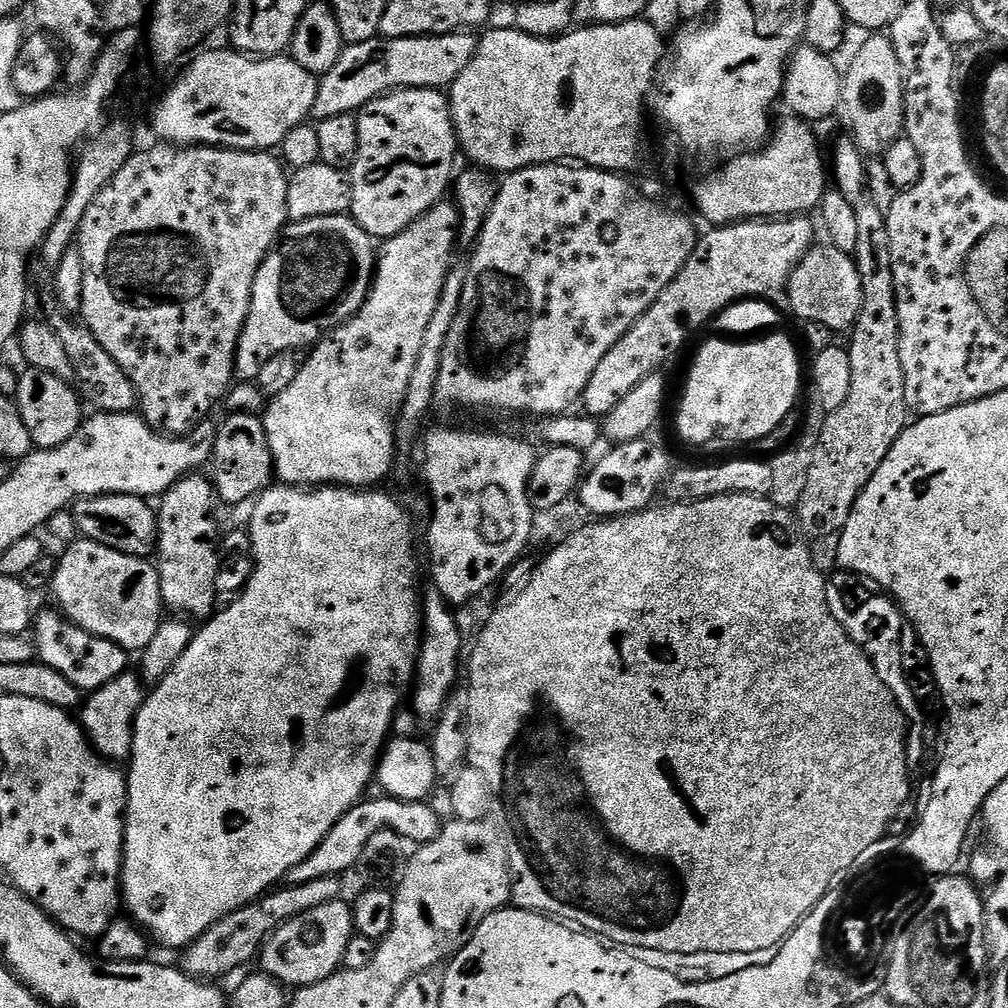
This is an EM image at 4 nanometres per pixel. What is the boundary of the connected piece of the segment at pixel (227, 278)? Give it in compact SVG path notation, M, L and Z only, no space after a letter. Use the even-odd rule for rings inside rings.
M160 142L157 143L157 145L157 148L144 148L141 152L140 149L133 151L132 157L126 162L126 166L122 166L122 170L118 170L118 174L114 174L110 186L106 186L106 190L102 190L102 194L98 194L98 198L94 198L94 206L90 206L90 210L86 210L86 218L82 218L78 246L82 250L82 266L84 267L84 273L82 274L82 306L80 307L79 315L82 317L83 323L87 324L88 329L92 331L96 338L98 338L98 342L102 342L106 354L110 354L110 358L114 358L114 362L118 362L118 366L122 366L122 370L126 370L126 378L130 378L130 382L134 382L138 397L138 408L144 419L148 421L148 424L152 428L165 434L182 436L196 430L192 428L198 427L199 424L211 414L212 407L214 407L219 400L221 403L233 387L234 377L236 376L236 347L240 341L240 335L244 329L246 318L250 314L254 278L258 274L258 270L262 266L262 262L268 256L269 252L276 247L286 225L289 223L288 211L286 210L289 173L286 171L285 165L281 163L275 155L269 154L267 151L238 152L235 150L225 150L215 146L173 146L167 142Z

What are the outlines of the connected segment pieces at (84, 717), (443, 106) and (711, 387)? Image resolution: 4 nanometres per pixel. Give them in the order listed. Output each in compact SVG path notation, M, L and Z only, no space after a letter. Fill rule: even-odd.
M135 671L123 672L116 680L102 685L83 701L78 712L82 725L93 749L101 757L112 762L124 762L132 755L132 728L136 724L136 715L144 705L145 685ZM80 715L80 716L79 716ZM124 760L124 761L120 761Z
M399 88L396 92L387 92L385 96L370 101L360 109L356 121L358 150L350 165L350 215L373 238L396 236L417 218L425 216L435 204L441 203L445 199L444 191L447 188L449 191L453 183L457 171L458 141L456 128L452 125L452 105L449 97L438 88Z
M769 334L763 338L753 339L751 342L729 342L724 338L715 338L709 344L704 344L700 348L700 353L696 356L696 361L692 364L692 369L688 372L688 381L684 384L684 397L680 400L680 413L676 416L676 428L680 431L680 436L688 444L708 444L712 439L725 440L728 444L748 444L755 445L757 440L762 439L786 414L790 414L797 407L796 399L800 396L800 356L796 353L796 348L792 345L792 340L785 334Z

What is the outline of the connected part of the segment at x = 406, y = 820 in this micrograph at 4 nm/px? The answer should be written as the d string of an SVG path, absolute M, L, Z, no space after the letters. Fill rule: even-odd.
M387 795L373 800L361 800L350 810L346 810L346 814L342 814L342 818L334 822L330 834L326 834L326 838L322 838L322 842L318 842L318 846L288 872L287 883L301 884L314 882L314 878L343 877L344 872L359 865L362 850L366 850L366 842L370 842L370 838L374 838L374 834L378 834L378 830L383 828L394 830L404 841L416 846L430 842L440 833L442 827L442 819L440 820L439 814L430 805L431 803L425 801L396 800Z

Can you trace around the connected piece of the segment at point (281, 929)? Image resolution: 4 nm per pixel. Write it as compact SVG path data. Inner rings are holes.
M347 899L331 900L325 902L323 906L314 906L314 910L306 910L306 914L298 914L290 918L265 938L258 953L259 971L292 990L305 988L308 984L317 984L341 971L346 946L350 944L350 938L354 935L356 935L354 914L352 905Z

